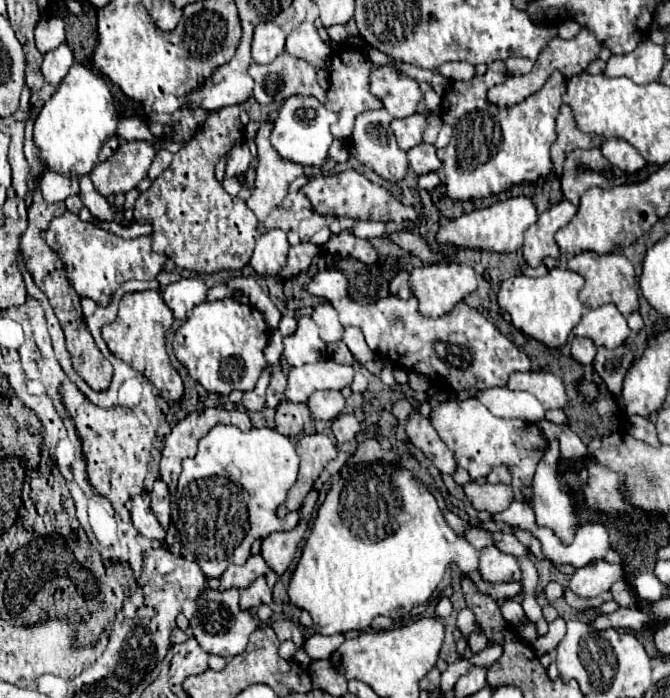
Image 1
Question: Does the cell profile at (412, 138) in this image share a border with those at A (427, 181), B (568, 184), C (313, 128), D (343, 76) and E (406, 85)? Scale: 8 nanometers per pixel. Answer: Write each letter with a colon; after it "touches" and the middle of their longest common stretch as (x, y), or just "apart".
A: apart
B: apart
C: apart
D: apart
E: touches (405, 116)

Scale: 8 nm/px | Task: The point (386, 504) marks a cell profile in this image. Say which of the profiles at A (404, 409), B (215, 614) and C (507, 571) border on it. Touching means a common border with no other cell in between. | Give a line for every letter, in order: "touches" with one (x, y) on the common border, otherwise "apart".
A: apart
B: apart
C: touches (499, 583)

